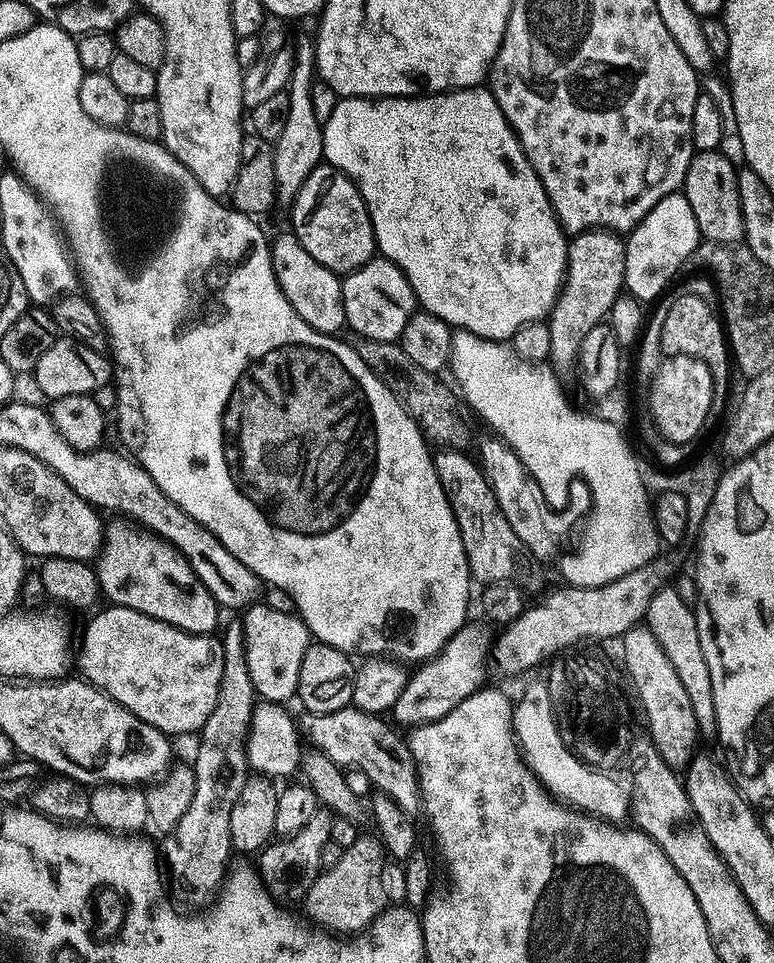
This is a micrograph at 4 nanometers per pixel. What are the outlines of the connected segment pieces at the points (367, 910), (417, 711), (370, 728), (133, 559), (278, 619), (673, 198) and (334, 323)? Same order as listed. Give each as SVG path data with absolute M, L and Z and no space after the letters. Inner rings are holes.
M362 834L353 846L344 849L336 866L325 869L310 882L309 895L302 905L305 915L324 916L328 924L348 928L352 933L365 929L388 904L381 884L384 858L386 859L385 847L379 839L372 834Z
M465 623L445 642L433 659L423 661L419 665L420 669L412 677L407 677L402 694L398 694L398 698L390 704L391 719L397 725L433 724L435 720L450 714L454 706L480 691L485 680L480 676L479 667L489 663L490 637L482 625L472 623Z
M348 705L342 710L334 712L305 713L302 718L300 720L301 729L306 738L307 736L311 738L315 749L320 750L342 768L349 768L348 766L360 768L363 774L376 786L374 788L391 797L406 814L414 816L417 815L416 812L419 813L419 780L412 751L409 749L407 739L403 735L400 736L396 732L398 730L387 719L384 721L368 712L356 709L356 706L353 705Z
M112 524L108 528L107 525L102 536L102 547L94 564L96 577L99 580L99 591L104 596L108 595L113 605L138 610L150 618L158 618L170 626L181 628L184 632L215 633L216 619L222 615L221 609L210 594L210 590L206 590L206 586L196 576L196 571L188 565L187 557L155 532L135 527L131 528L128 524Z
M263 602L251 605L242 616L247 666L255 693L269 703L285 703L297 690L298 670L310 643L310 633L295 613L284 613Z
M683 191L672 192L662 198L627 233L624 245L624 288L627 295L641 302L656 300L668 288L676 271L691 261L694 250L702 243L698 222Z
M284 230L271 245L273 272L292 309L311 328L329 334L344 328L346 324L344 303L341 301L341 279L337 273L326 270L315 262L290 230Z

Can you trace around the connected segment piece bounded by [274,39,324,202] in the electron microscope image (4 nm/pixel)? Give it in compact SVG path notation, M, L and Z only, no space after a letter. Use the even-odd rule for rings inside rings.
M309 39L308 41L297 41L295 64L287 89L290 98L290 111L286 118L286 127L283 128L282 134L274 141L276 149L276 157L274 158L276 194L281 201L285 200L285 202L295 200L300 193L300 187L306 182L306 178L310 178L312 171L324 160L324 130L318 122L318 118L314 118L314 110L311 109L309 94L313 64L313 43Z

